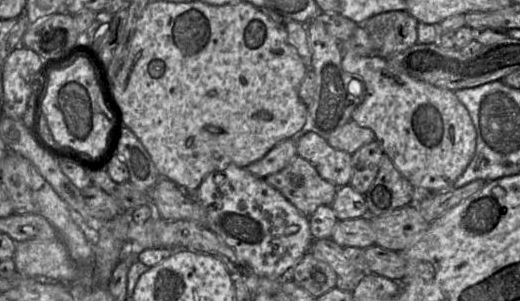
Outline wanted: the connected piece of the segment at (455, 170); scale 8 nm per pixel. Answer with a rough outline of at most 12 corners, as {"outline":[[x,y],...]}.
{"outline":[[343,53],[351,121],[414,188],[453,189],[476,130],[451,90]]}

